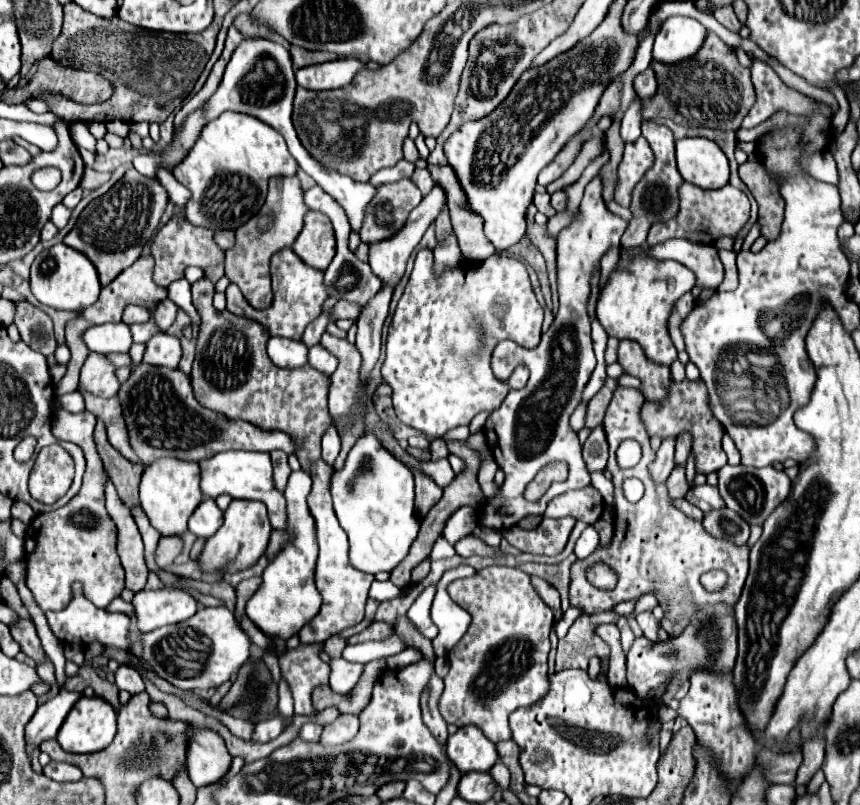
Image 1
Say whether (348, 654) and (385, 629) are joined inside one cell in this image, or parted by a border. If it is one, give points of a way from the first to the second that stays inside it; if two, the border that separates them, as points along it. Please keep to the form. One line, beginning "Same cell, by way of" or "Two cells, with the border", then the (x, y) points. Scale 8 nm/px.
Two cells, with the border (349, 643), (359, 644), (362, 642), (369, 641), (384, 641), (387, 640), (387, 637), (393, 636), (393, 633), (395, 633)

